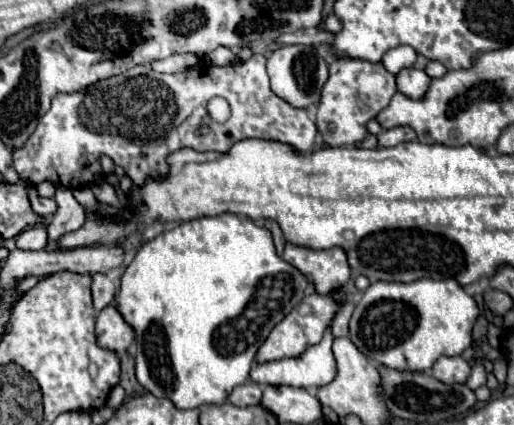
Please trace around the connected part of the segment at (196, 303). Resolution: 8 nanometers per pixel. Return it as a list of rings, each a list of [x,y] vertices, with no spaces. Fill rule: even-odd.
[[[223,213],[223,215],[217,215],[217,217],[201,217],[201,219],[193,219],[193,221],[181,223],[175,229],[163,231],[155,239],[143,243],[137,249],[137,255],[133,257],[133,261],[123,271],[123,275],[121,275],[121,287],[119,287],[119,293],[115,295],[115,307],[117,307],[117,311],[135,329],[135,335],[137,335],[137,341],[139,341],[139,351],[137,351],[137,357],[135,357],[137,381],[147,391],[151,391],[155,397],[167,397],[167,399],[171,399],[177,409],[195,409],[195,407],[201,407],[205,403],[223,403],[229,397],[229,393],[231,393],[233,387],[241,385],[241,383],[245,383],[249,379],[249,371],[251,371],[251,367],[255,363],[255,355],[257,355],[259,347],[263,345],[263,339],[267,339],[267,335],[271,333],[271,329],[287,315],[283,311],[281,299],[273,299],[273,305],[265,305],[265,299],[257,299],[257,295],[261,297],[261,293],[257,293],[261,289],[261,285],[263,285],[261,281],[265,277],[277,277],[283,271],[289,273],[289,311],[291,311],[303,299],[303,291],[307,287],[307,279],[301,275],[301,285],[299,285],[299,271],[295,267],[291,267],[287,261],[283,261],[281,257],[277,257],[275,245],[273,245],[273,239],[271,239],[271,233],[265,227],[257,227],[251,219],[247,219],[247,217],[241,217],[239,219],[237,215],[231,215],[231,213]]]

